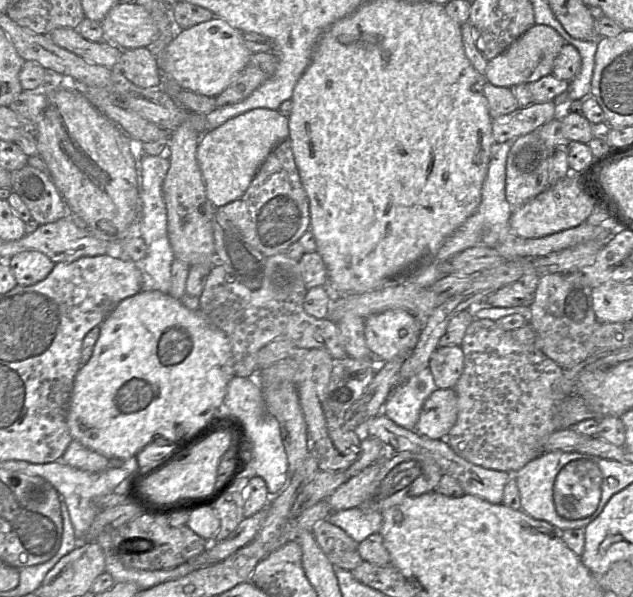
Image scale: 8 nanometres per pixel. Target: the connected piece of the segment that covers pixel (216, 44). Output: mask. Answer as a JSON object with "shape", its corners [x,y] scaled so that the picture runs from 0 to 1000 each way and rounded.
{"shape":[[[336,28],[330,35],[278,52],[254,94],[254,122],[292,151],[341,162],[385,116],[395,92],[384,70],[384,54],[363,44],[354,32]]]}

